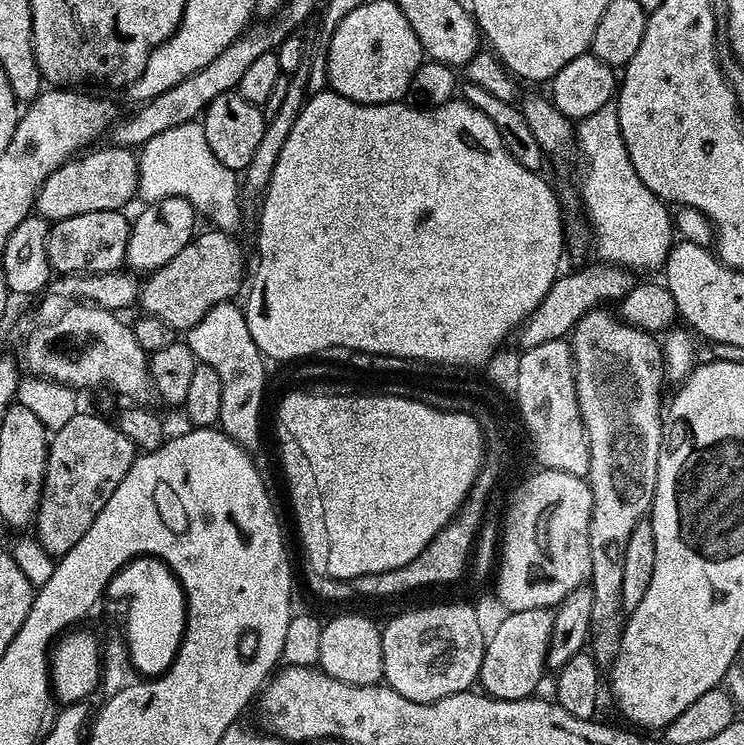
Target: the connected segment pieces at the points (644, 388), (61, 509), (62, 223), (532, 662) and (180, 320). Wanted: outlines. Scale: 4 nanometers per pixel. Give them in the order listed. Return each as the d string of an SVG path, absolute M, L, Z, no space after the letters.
M604 306L591 308L570 333L572 365L576 367L576 397L590 446L590 470L586 477L592 491L592 516L586 521L588 557L592 567L590 587L594 594L590 655L600 666L611 665L624 633L621 598L626 542L630 542L630 530L642 523L652 506L662 427L660 395L666 385L664 353L657 337L628 324L615 311L607 312L606 309Z
M84 410L77 411L74 418L70 418L70 422L66 422L66 426L62 426L62 430L51 433L48 441L48 457L45 459L44 485L41 487L40 504L36 508L34 519L34 539L42 545L53 558L65 556L70 550L70 546L74 546L82 539L82 534L86 534L86 530L90 530L90 526L94 526L94 518L98 518L98 514L102 514L102 506L106 506L106 502L110 502L110 494L114 494L114 490L118 490L118 482L122 482L122 478L126 478L126 470L130 470L130 466L136 460L138 449L134 442L130 442L130 438L126 438L126 434L122 434L122 430L116 427L111 419L103 420L100 416L91 416Z
M98 210L90 214L78 214L74 218L55 221L48 229L46 254L56 274L85 274L115 272L125 267L126 246L128 245L129 217L124 217L123 211Z
M535 608L521 612L508 612L505 617L505 620L493 632L491 629L487 637L478 684L487 695L496 700L526 700L535 693L532 691L539 686L540 679L543 678L544 672L546 673L548 647L552 633L552 612L547 608Z
M219 230L208 231L212 232L201 231L186 247L178 250L166 266L151 273L141 283L138 308L143 315L152 316L177 330L187 330L202 322L214 306L229 303L240 283L242 288L246 280L244 252L235 235Z

